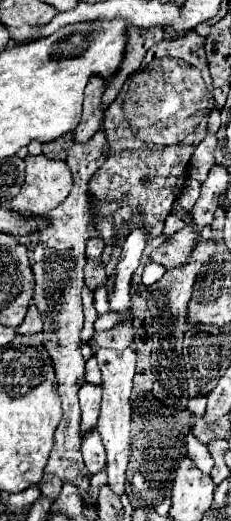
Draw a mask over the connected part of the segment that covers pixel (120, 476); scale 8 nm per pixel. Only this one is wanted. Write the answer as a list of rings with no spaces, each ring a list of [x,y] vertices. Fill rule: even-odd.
[[[99,349],[95,353],[95,359],[99,363],[101,375],[103,375],[103,401],[101,401],[101,415],[97,429],[103,437],[103,445],[107,449],[107,475],[111,489],[121,495],[125,491],[125,471],[129,463],[129,425],[131,425],[131,387],[133,387],[133,375],[135,375],[135,361],[137,355],[133,349]]]

